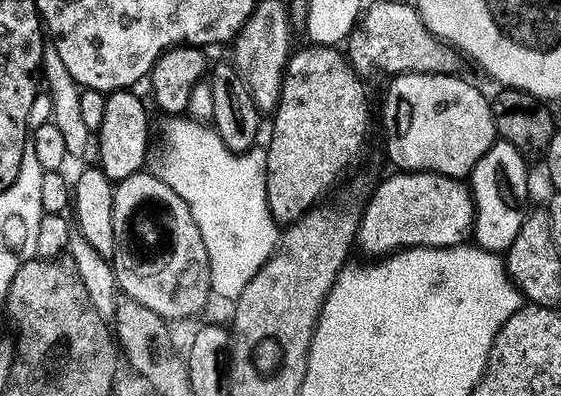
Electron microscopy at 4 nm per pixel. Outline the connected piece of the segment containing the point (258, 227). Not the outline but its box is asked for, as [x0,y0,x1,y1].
[157,116,281,303]

